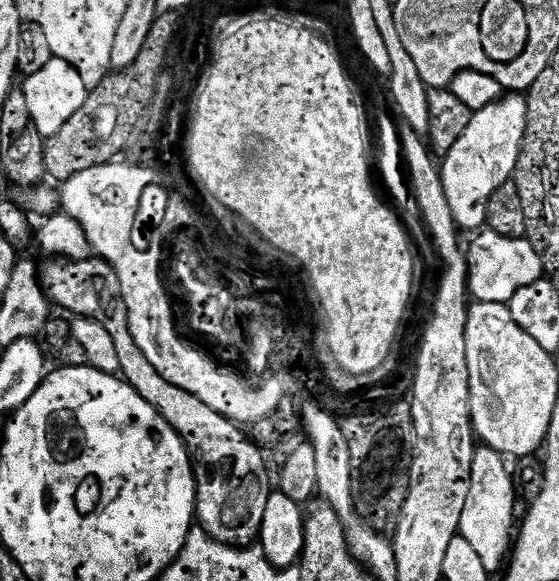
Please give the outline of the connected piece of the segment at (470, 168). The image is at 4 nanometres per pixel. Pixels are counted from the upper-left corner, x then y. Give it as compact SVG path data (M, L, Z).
M504 96L499 101L489 104L485 108L474 111L471 115L469 128L461 135L461 140L449 148L449 152L442 155L441 173L445 200L449 200L449 212L453 212L453 220L460 231L478 232L487 226L487 202L501 188L501 184L512 181L517 160L521 156L521 148L525 140L527 127L527 99L523 96Z

